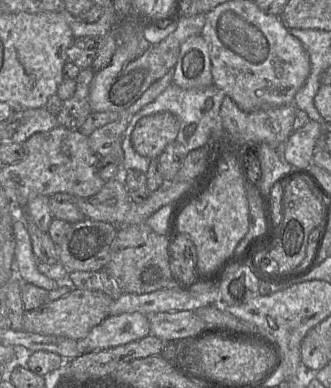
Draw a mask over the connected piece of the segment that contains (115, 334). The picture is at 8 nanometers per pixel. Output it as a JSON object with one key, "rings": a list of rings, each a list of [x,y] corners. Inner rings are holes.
{"rings":[[[123,313],[108,316],[92,328],[88,335],[77,341],[80,355],[114,348],[150,335],[148,316],[139,313]]]}

